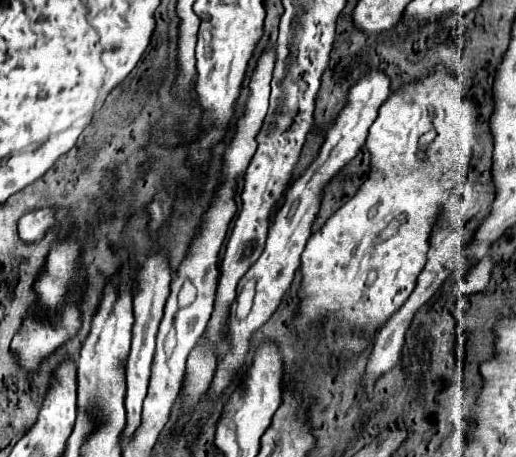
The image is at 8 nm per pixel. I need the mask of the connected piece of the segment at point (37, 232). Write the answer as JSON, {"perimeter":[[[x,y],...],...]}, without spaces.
{"perimeter":[[[49,208],[35,210],[21,218],[18,224],[18,234],[25,242],[33,242],[33,240],[39,240],[49,230],[51,224],[55,222],[53,222]]]}

